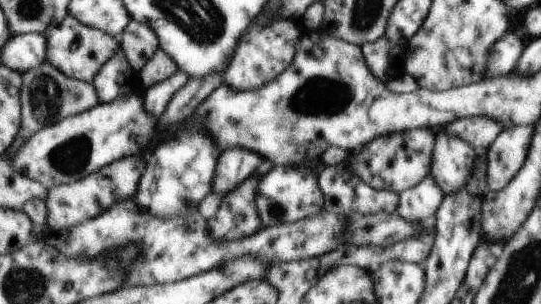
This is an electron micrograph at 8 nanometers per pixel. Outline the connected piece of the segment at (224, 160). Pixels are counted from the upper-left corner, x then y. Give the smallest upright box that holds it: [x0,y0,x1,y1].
[212,148,262,197]

